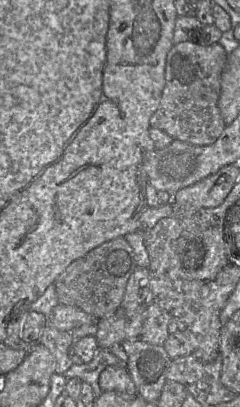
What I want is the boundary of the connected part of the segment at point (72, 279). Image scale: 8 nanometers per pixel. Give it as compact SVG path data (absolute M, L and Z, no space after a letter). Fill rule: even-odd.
M124 237L108 241L73 261L55 280L59 304L74 306L100 320L113 314L122 304L126 285L137 264Z

